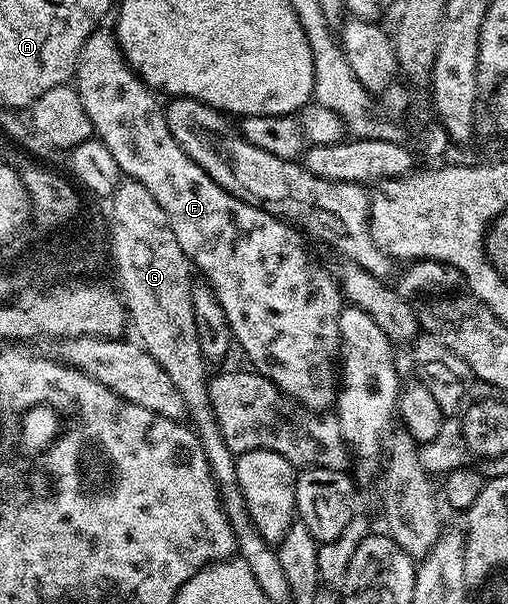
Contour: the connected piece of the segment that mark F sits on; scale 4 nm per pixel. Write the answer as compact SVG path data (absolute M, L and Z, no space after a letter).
M97 29L85 41L85 45L79 54L79 60L75 66L75 74L73 76L73 86L81 97L81 105L85 105L85 113L89 113L89 121L91 122L91 130L98 139L109 149L109 153L113 153L113 161L117 161L120 172L128 179L135 179L141 185L145 185L145 189L149 189L149 193L153 193L153 197L157 201L157 205L161 205L161 209L165 209L165 217L169 217L169 225L173 229L173 237L177 237L177 245L181 245L181 249L187 254L191 260L194 270L199 271L209 284L211 292L217 297L217 301L221 305L221 309L225 309L225 317L231 326L231 334L234 342L243 346L243 351L247 354L247 359L252 368L264 375L278 391L282 391L292 403L300 408L316 413L327 413L336 406L337 403L337 360L339 359L339 318L345 306L343 298L343 290L339 287L339 280L334 274L331 275L319 263L311 260L311 255L307 252L307 247L303 244L299 237L300 232L296 230L292 224L282 220L278 215L271 215L261 207L254 207L245 201L241 201L237 197L230 195L225 189L221 189L221 185L217 185L217 181L213 181L205 173L205 169L201 169L201 165L197 165L188 155L181 149L181 145L177 145L175 138L169 133L169 125L165 114L164 104L159 104L160 96L156 94L152 88L148 87L147 82L128 63L124 57L122 49L119 47L119 40L115 38L110 30Z

